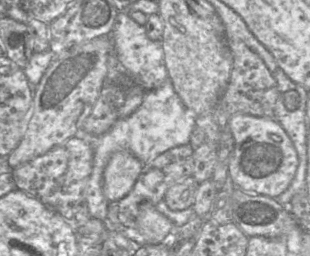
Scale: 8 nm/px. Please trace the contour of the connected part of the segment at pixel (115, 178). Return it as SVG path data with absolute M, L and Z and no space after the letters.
M113 153L103 172L103 192L109 202L119 201L133 188L144 164L132 153Z

